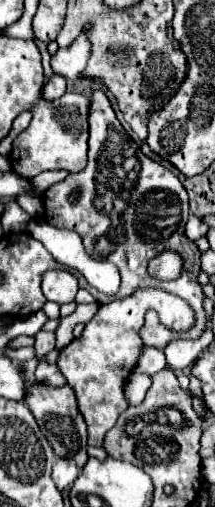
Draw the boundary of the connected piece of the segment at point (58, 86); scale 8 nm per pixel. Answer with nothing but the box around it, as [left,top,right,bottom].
[44,74,66,100]

